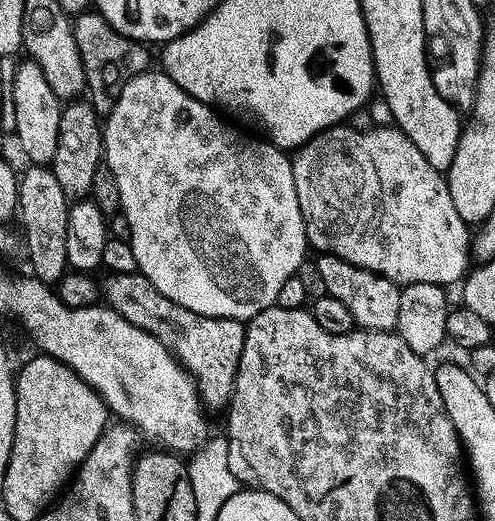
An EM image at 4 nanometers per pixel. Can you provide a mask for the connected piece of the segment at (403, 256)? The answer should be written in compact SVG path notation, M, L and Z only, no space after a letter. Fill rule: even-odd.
M392 125L389 126L381 126L378 128L367 128L367 150L353 150L353 160L349 160L351 162L351 168L353 168L353 172L357 172L357 176L363 176L363 174L367 174L367 156L369 156L369 160L377 166L377 172L379 172L379 176L381 176L382 182L367 182L367 178L351 178L349 174L345 176L345 170L343 170L343 176L339 176L341 180L311 180L311 178L317 178L315 174L311 174L313 172L313 166L317 166L315 164L315 158L327 158L331 152L331 146L329 146L329 138L325 138L323 136L323 140L318 140L315 138L315 144L310 144L310 142L305 143L304 146L300 147L292 155L291 161L293 164L293 175L295 178L299 178L299 180L295 180L295 192L299 196L299 208L303 212L303 216L305 220L311 220L311 214L309 214L309 200L307 200L307 196L303 196L303 192L307 192L307 190L311 190L311 188L317 188L317 190L323 190L323 208L327 208L325 210L325 216L331 220L331 212L337 212L335 208L339 208L339 204L341 204L341 210L343 210L343 214L349 218L349 212L353 212L353 216L355 216L355 204L357 204L357 222L343 222L341 224L341 252L343 252L343 260L347 260L351 264L355 264L359 268L367 268L371 272L375 272L376 274L382 274L385 278L390 278L392 282L398 284L408 284L413 282L422 282L423 284L433 284L440 286L442 288L449 288L449 285L452 282L460 283L462 279L466 277L467 269L471 264L471 230L466 222L461 218L459 212L456 211L455 201L451 200L451 192L448 191L448 184L446 182L446 175L442 173L440 170L436 170L435 168L431 168L431 164L427 164L427 160L423 160L423 152L419 152L419 148L415 148L415 144L411 144L411 140L406 136L402 130L398 130L394 128ZM341 182L341 196L339 194L335 194L335 188L339 188L337 184Z

